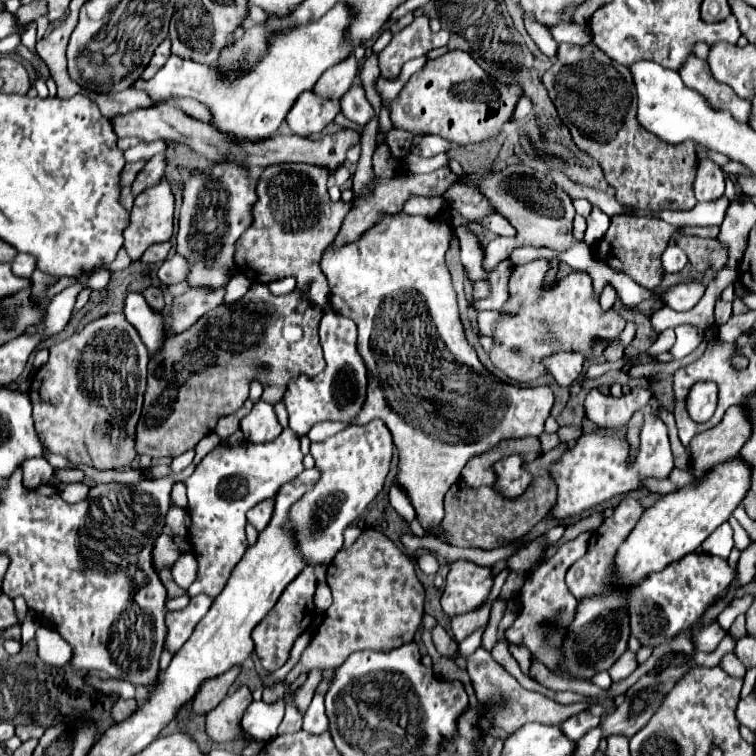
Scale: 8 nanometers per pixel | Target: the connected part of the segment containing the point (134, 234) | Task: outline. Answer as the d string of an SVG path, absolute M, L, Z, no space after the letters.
M163 179L159 185L145 189L135 197L135 205L131 209L129 225L125 227L125 249L131 257L131 261L139 261L143 251L159 241L169 241L173 235L173 193L169 189L169 183Z

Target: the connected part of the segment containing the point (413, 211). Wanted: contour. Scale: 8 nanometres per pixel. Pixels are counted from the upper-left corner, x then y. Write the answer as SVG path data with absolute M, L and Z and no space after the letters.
M415 195L411 197L411 201L407 201L407 205L403 205L403 211L407 215L439 215L439 211L445 209L445 199L443 197L421 197Z

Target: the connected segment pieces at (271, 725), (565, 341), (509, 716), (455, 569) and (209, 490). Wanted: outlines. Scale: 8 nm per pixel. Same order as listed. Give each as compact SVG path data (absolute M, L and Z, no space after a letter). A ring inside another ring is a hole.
M279 699L275 703L253 701L241 719L241 725L245 733L257 741L271 741L271 737L277 737L277 727L285 715L285 699Z
M531 261L513 269L513 275L509 279L511 299L503 307L503 311L513 313L513 317L497 323L497 345L489 353L497 369L523 383L531 383L545 373L545 367L541 365L543 357L559 351L577 351L589 359L589 347L595 337L615 339L625 327L625 319L619 313L603 311L599 307L599 301L593 297L591 277L585 271L569 273L569 277L561 279L561 283L555 283L551 291L541 293L543 275L547 273L547 269L547 261ZM515 345L521 347L519 355L511 353L511 347Z
M481 647L467 661L467 673L469 673L471 681L473 681L475 695L477 695L479 703L491 705L491 715L495 717L495 727L503 729L507 735L515 733L519 727L523 727L525 723L531 723L531 721L561 725L567 717L571 717L571 715L581 713L583 709L587 709L587 703L561 705L561 703L555 703L553 699L545 697L543 693L523 689L519 685L519 681L511 673L507 673L499 663L495 663L493 657L491 657L491 653L485 651L485 649L481 649Z
M465 559L453 561L441 597L441 607L451 619L475 611L489 599L491 587L493 587L491 567L481 567Z
M289 427L283 429L275 441L261 445L243 441L237 447L219 445L201 459L197 469L189 475L189 479L185 479L189 497L187 511L193 521L189 541L193 543L199 563L197 579L187 589L191 597L203 593L215 599L215 589L223 589L231 569L239 563L239 557L243 557L247 549L247 511L265 499L275 499L275 493L279 493L287 481L293 481L303 469L299 439Z

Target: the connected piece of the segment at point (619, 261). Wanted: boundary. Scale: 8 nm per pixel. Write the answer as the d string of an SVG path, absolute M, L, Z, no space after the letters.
M613 215L611 225L607 233L599 241L599 249L595 251L599 261L605 261L615 271L621 271L629 275L633 281L637 281L643 287L659 287L663 279L663 267L661 267L661 255L667 247L667 241L671 235L679 233L675 225L669 225L665 221L657 221L651 217L633 217L633 215Z

